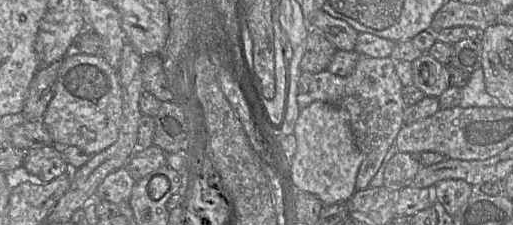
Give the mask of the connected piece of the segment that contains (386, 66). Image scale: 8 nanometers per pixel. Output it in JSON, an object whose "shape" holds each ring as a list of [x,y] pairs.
{"shape":[[[359,56],[354,72],[346,77],[327,70],[318,73],[303,72],[298,82],[297,101],[300,109],[314,101],[322,101],[345,108],[350,114],[350,127],[355,143],[362,154],[357,175],[356,190],[369,187],[383,159],[404,125],[405,104],[403,85],[395,71],[396,62],[388,58]]]}

